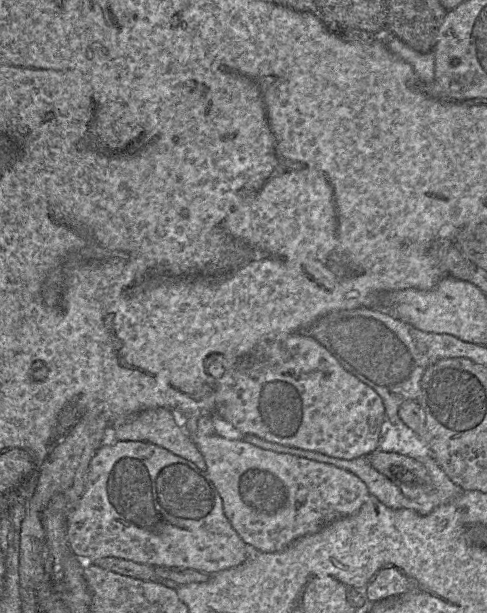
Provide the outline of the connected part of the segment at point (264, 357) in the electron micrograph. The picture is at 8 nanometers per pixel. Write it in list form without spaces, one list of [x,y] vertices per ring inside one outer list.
[[[296,332],[268,338],[257,344],[249,353],[239,359],[225,359],[218,355],[211,355],[211,357],[213,360],[212,365],[215,365],[216,368],[215,370],[210,370],[210,374],[214,376],[217,385],[216,414],[241,435],[252,434],[261,439],[284,446],[316,451],[345,460],[368,456],[378,450],[382,435],[382,425],[386,419],[383,400],[371,387],[346,371],[338,360],[314,338],[304,335],[304,333]]]

